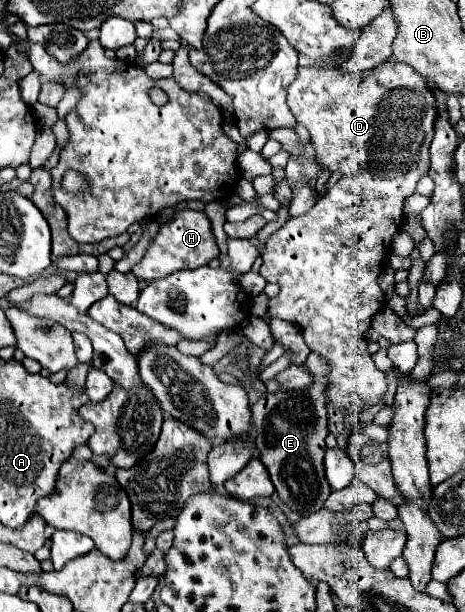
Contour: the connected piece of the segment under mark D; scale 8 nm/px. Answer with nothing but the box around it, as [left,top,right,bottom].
[260,62,438,412]

